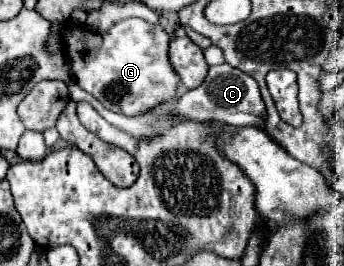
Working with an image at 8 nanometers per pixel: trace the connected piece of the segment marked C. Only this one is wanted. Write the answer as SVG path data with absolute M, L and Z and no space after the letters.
M228 64L212 66L206 80L202 82L200 88L188 90L172 110L176 114L182 114L190 120L214 120L214 122L224 122L224 124L234 124L234 126L256 126L264 130L264 116L266 116L266 106L262 102L262 96L258 92L258 84L254 78L244 74L238 68L232 68Z

